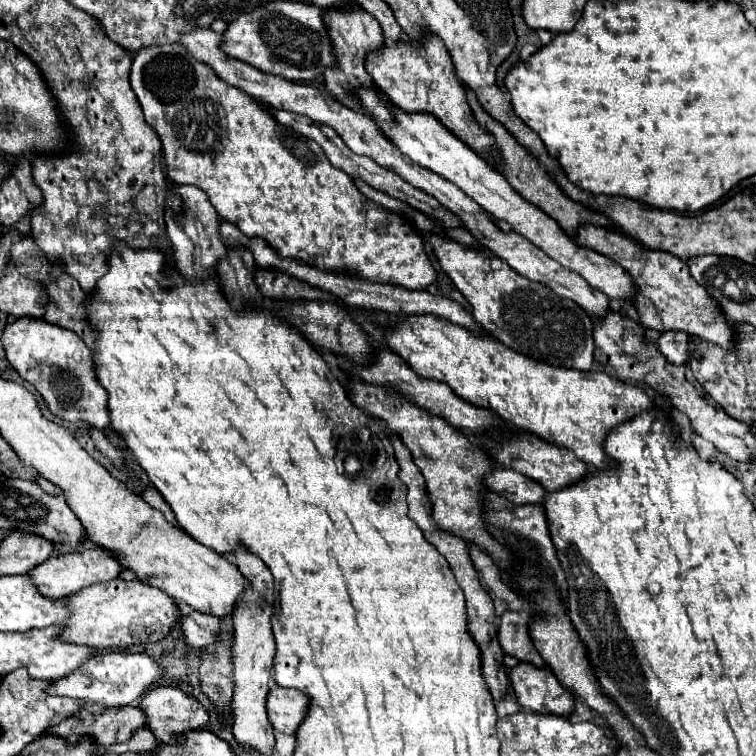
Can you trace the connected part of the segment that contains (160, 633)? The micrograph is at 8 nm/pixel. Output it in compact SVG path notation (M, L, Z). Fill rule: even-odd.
M120 577L108 583L96 583L88 589L74 593L66 599L66 607L68 617L60 639L100 651L160 641L176 625L176 617L180 617L178 605L166 593L140 579L124 581Z

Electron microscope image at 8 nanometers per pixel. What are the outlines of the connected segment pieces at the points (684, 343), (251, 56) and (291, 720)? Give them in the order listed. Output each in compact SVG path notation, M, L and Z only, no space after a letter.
M664 331L658 337L658 349L668 357L668 361L672 361L674 365L684 365L690 359L690 351L688 351L688 343L690 337L686 333L680 331Z
M272 1L266 9L254 9L228 25L228 31L224 33L224 53L264 73L282 75L288 81L314 81L322 77L328 67L336 65L334 43L328 37L322 17L324 11L316 9L316 5Z
M272 687L268 691L266 699L266 711L270 725L284 733L294 735L296 725L304 719L304 709L308 707L308 699L298 689L284 689L284 687Z

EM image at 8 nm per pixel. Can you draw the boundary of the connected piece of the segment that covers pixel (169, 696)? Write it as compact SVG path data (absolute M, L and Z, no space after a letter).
M154 687L140 699L146 727L158 741L176 741L184 729L200 729L208 721L208 713L198 701L176 687Z

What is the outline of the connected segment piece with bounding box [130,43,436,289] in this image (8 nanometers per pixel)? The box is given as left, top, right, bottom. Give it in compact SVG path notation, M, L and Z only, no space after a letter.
M172 43L172 45L148 45L136 51L134 59L132 59L132 69L130 69L130 83L132 89L144 109L146 121L150 127L154 127L154 131L160 135L162 145L164 145L164 173L168 175L170 181L174 181L176 185L196 185L198 189L202 189L210 203L214 205L214 209L218 211L218 215L222 219L228 219L232 223L236 223L236 227L242 229L244 235L248 237L260 237L264 241L268 241L268 245L272 245L272 249L276 249L282 257L288 259L300 259L304 263L310 265L318 265L318 267L326 267L326 269L340 269L340 267L352 267L358 271L358 275L366 281L374 281L374 283L392 283L392 285L400 285L400 287L408 287L408 289L426 289L426 285L430 285L436 279L436 271L430 265L430 259L424 251L424 241L422 237L396 213L384 211L378 203L370 201L368 197L364 197L350 175L346 175L342 169L334 167L326 153L322 151L322 147L312 141L310 137L304 137L300 133L296 133L290 127L284 127L282 123L278 123L274 119L274 115L254 97L250 97L248 93L224 83L212 67L208 67L206 63L196 61L182 43Z

